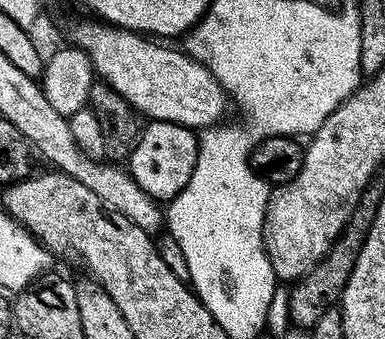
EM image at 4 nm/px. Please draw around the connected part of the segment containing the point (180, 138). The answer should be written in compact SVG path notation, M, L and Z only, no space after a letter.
M149 120L142 127L137 144L129 155L127 171L152 200L174 200L183 190L183 186L191 182L191 170L195 170L196 164L197 141L198 133L192 128L184 128L175 122Z

